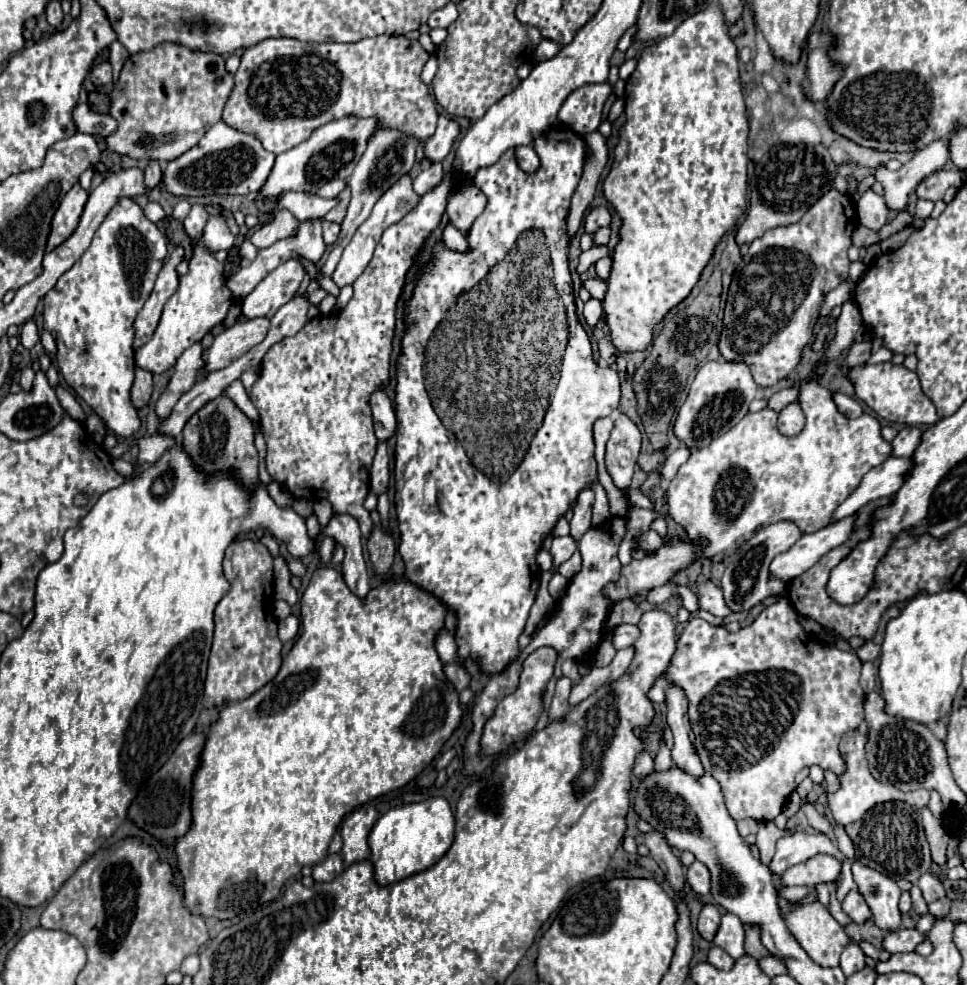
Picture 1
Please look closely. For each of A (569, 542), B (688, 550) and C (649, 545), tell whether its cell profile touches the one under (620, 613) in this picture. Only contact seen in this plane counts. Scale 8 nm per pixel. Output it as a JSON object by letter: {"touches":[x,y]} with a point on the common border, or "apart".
{"A":"apart","B":{"touches":[622,599]},"C":"apart"}

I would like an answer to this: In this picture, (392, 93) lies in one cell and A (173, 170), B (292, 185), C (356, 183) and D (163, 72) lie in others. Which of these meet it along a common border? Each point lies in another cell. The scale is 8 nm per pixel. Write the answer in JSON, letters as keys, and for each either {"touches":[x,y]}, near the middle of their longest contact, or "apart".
{"A":{"touches":[253,134]},"B":{"touches":[327,123]},"C":{"touches":[404,135]},"D":{"touches":[229,97]}}

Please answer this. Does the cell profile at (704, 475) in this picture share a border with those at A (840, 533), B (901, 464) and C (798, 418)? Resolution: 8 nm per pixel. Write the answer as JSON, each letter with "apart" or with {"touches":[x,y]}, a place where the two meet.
{"A":{"touches":[817,529]},"B":{"touches":[857,485]},"C":{"touches":[793,435]}}

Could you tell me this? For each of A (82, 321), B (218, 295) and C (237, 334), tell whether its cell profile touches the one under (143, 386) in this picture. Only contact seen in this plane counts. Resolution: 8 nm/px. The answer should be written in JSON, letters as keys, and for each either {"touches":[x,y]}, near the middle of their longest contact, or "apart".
{"A":{"touches":[130,390]},"B":{"touches":[144,369]},"C":"apart"}

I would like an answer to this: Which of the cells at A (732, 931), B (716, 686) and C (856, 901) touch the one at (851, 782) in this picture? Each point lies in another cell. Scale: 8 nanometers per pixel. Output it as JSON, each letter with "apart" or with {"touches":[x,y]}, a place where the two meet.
{"A":"apart","B":{"touches":[839,751]},"C":"apart"}

